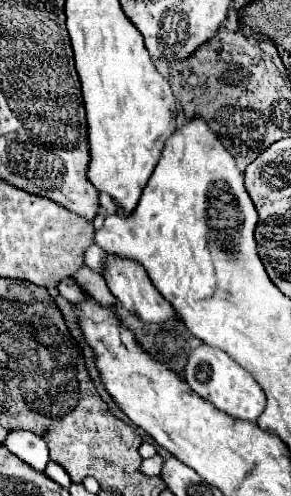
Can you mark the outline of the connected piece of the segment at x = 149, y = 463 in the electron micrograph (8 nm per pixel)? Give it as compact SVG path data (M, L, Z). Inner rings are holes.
M159 454L153 456L153 458L147 458L147 460L141 462L139 472L145 474L145 476L157 476L157 474L159 474L159 466L161 466L161 462L163 462L163 458L161 458Z

